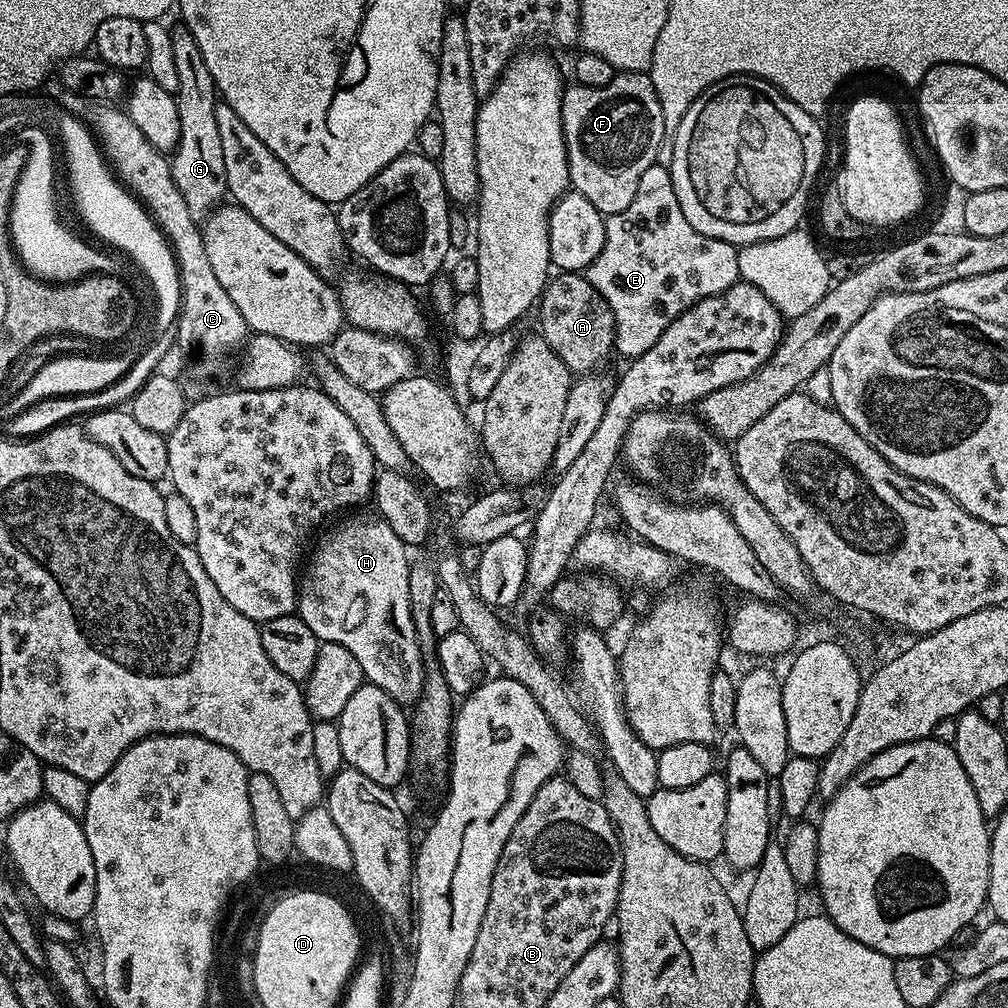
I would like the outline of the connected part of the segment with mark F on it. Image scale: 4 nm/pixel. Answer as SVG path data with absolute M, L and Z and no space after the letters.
M621 72L606 86L597 88L573 83L564 90L562 118L566 176L571 187L605 218L626 210L626 206L634 202L634 194L638 194L638 178L642 178L642 174L656 163L663 142L662 102L658 102L650 76L642 72Z

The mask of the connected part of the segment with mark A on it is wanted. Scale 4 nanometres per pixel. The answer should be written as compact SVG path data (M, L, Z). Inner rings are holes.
M560 272L553 275L543 285L538 312L539 308L539 335L544 337L550 350L554 350L558 358L562 358L569 372L591 374L601 367L600 363L608 355L613 355L616 347L614 314L606 298L602 298L602 294L598 294L594 286L590 286L587 275L578 272Z

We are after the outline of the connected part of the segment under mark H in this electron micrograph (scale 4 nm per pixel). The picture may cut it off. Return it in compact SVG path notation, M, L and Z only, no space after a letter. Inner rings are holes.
M360 510L356 512L356 520L351 515L342 520L319 542L310 560L298 590L297 613L317 641L338 642L349 650L362 667L367 683L386 691L402 706L413 705L424 689L426 660L418 646L410 610L409 566L412 560L409 549L400 548L402 540L377 513Z

